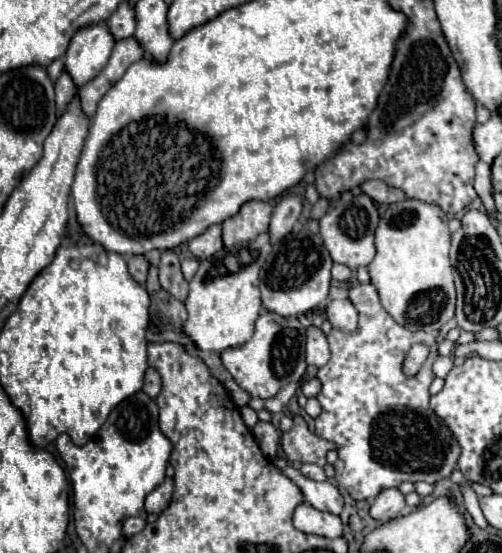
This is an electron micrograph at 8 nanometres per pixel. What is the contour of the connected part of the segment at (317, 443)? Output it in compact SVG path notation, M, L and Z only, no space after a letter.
M300 415L294 417L294 427L282 435L282 449L288 461L302 461L302 463L316 463L320 467L326 465L326 453L330 449L338 449L338 445L320 439L314 435Z

